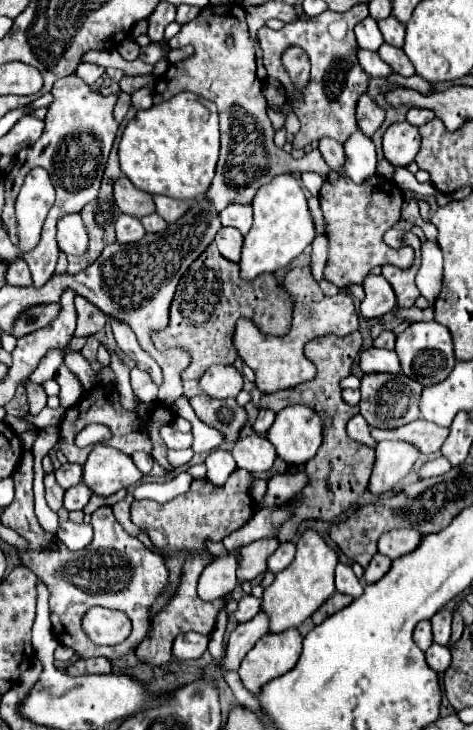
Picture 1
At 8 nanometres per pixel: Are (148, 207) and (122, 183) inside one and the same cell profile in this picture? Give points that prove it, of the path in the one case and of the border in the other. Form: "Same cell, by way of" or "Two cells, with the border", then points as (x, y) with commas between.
Same cell, by way of (136, 196)

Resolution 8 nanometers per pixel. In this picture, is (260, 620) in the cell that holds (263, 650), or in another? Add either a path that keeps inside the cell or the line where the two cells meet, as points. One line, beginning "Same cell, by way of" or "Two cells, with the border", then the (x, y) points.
Two cells, with the border (238, 672), (241, 662), (243, 661), (243, 658), (245, 658), (245, 656), (253, 649), (253, 646), (255, 646), (255, 644), (266, 633), (268, 633)

